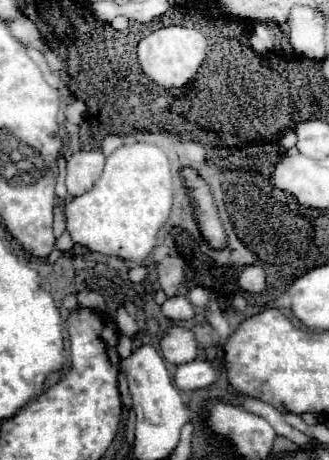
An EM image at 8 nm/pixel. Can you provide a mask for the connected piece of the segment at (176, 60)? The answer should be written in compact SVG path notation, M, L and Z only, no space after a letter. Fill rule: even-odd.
M178 25L160 27L158 31L152 31L144 39L140 39L138 43L138 61L142 65L142 71L164 89L188 85L200 71L200 65L206 61L206 55L208 55L208 39L194 27L178 27Z

